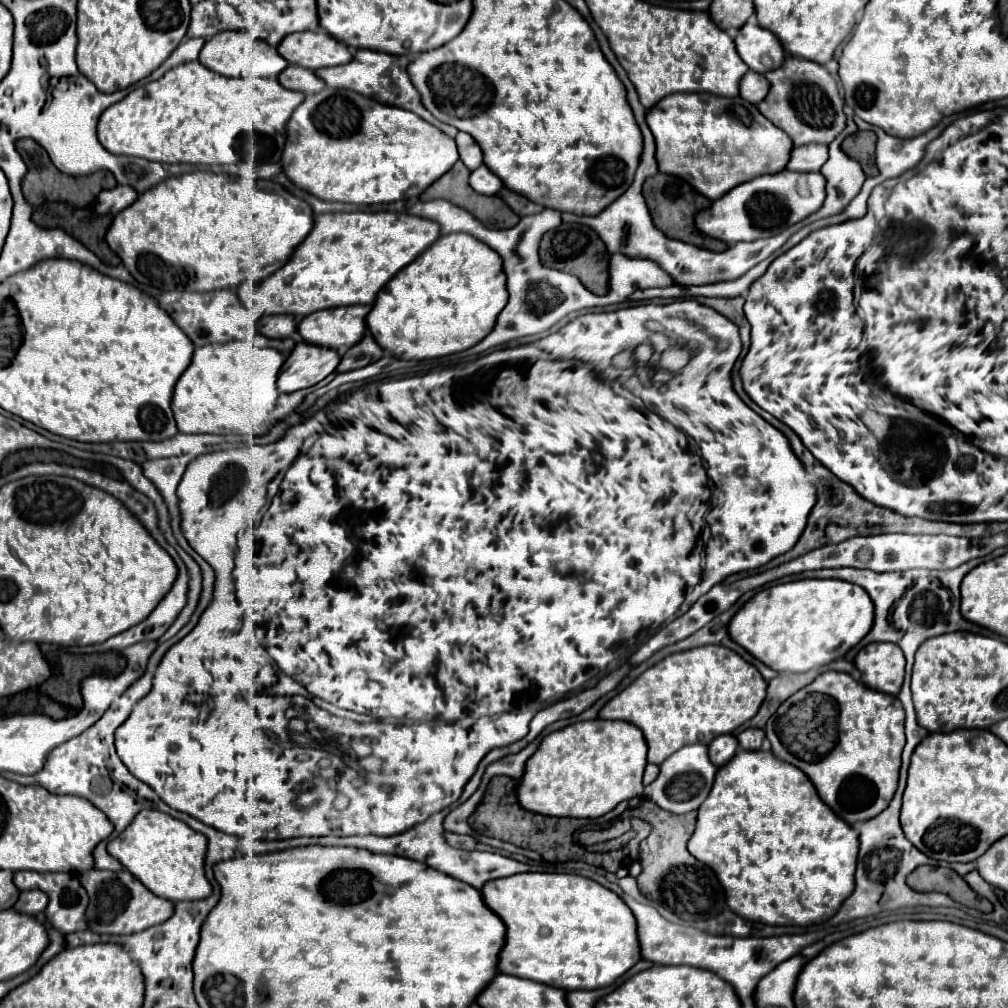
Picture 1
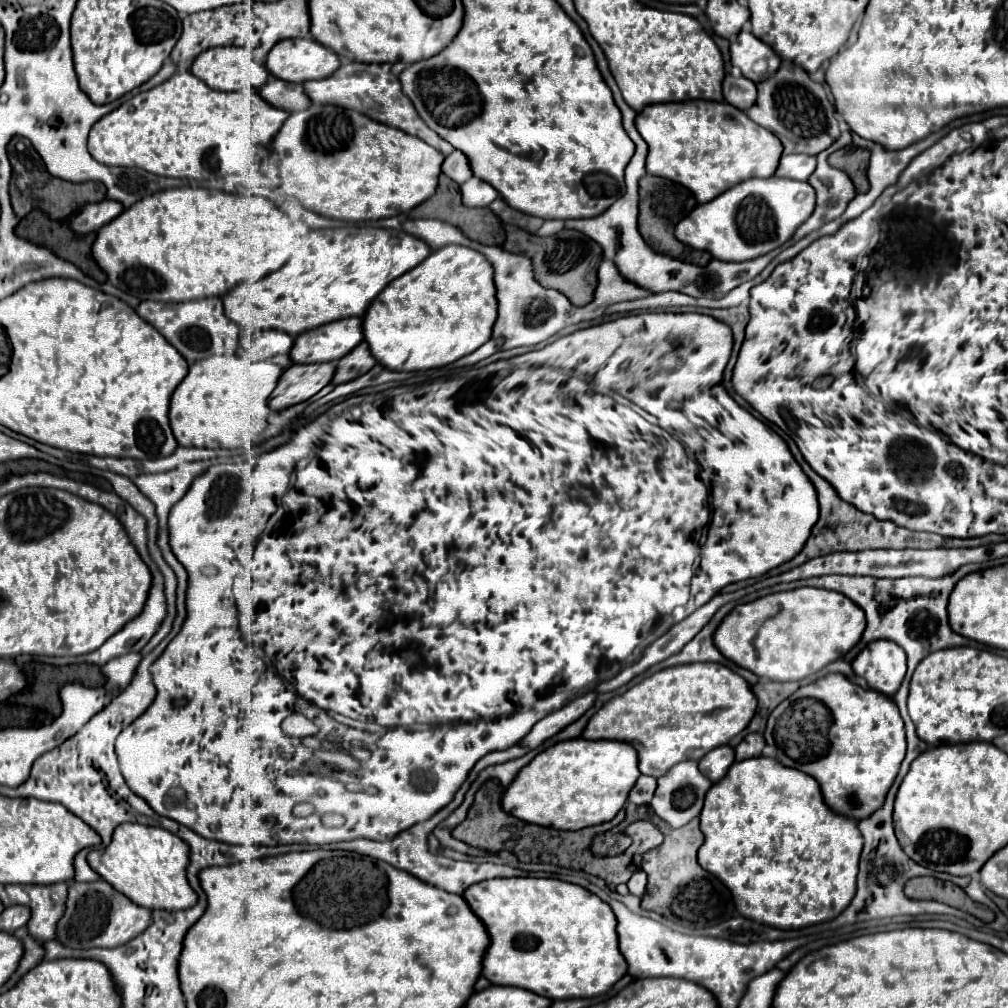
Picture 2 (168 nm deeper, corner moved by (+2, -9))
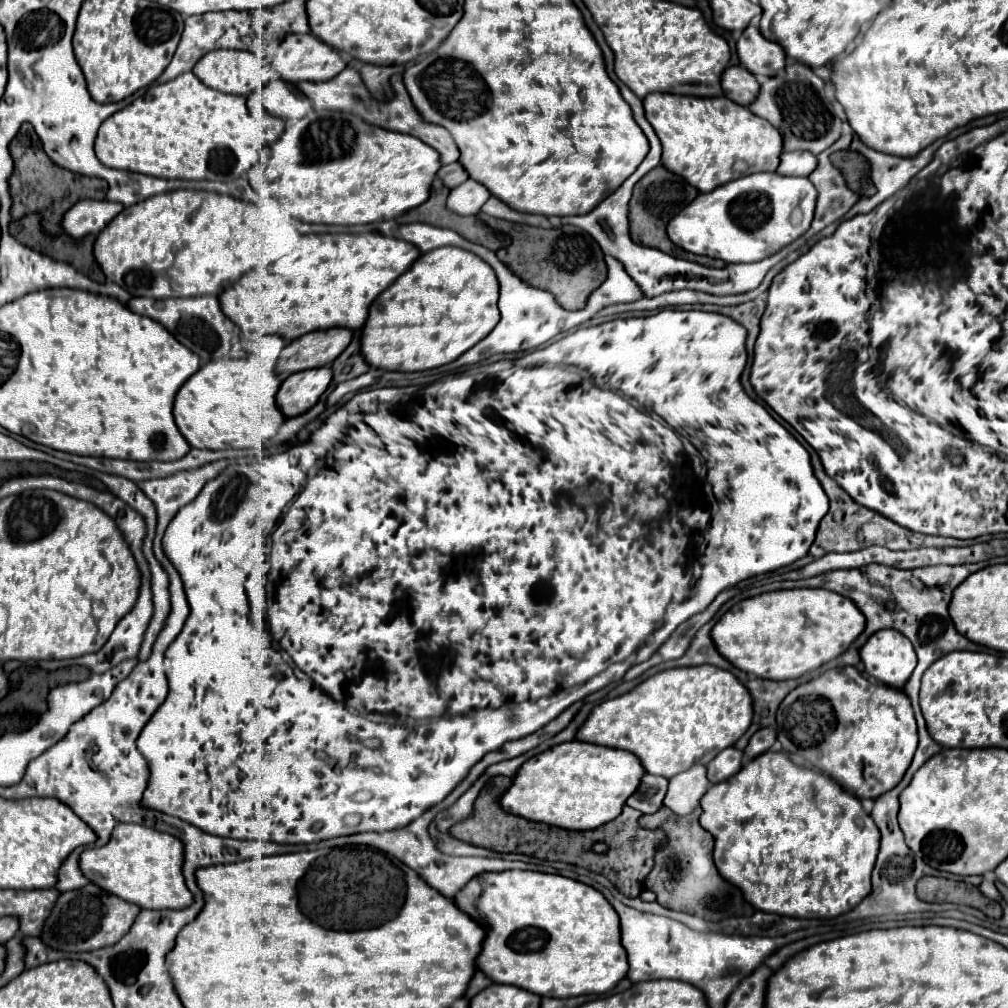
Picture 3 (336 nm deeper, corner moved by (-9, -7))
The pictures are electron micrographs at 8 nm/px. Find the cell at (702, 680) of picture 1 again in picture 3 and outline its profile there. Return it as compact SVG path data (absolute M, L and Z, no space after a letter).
M715 665L675 667L655 673L625 695L599 703L577 731L577 739L595 745L627 749L641 759L647 773L671 779L695 763L707 765L721 749L731 747L749 729L751 719L753 699L749 697L749 689L745 689L745 685L733 673L717 669Z

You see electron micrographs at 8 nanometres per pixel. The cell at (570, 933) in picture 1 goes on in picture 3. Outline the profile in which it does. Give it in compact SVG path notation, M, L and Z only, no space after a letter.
M537 871L481 873L455 895L455 903L471 919L479 921L487 933L483 941L485 947L477 957L477 967L495 983L517 985L541 997L565 999L577 995L605 995L627 977L629 961L621 945L619 915L611 903L589 885Z

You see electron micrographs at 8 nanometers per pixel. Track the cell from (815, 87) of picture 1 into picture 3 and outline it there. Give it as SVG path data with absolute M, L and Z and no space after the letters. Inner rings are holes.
M803 63L787 65L777 77L767 79L761 85L759 97L749 105L749 111L755 115L761 115L767 119L783 137L785 151L811 151L811 153L821 153L821 145L833 145L841 137L841 125L843 119L835 113L833 101L829 99L825 91L823 79L819 79L811 67ZM809 145L809 147L803 147ZM819 145L819 147L817 147Z

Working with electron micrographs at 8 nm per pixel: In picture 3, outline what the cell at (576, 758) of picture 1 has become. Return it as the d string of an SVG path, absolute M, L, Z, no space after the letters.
M575 739L555 745L523 763L511 787L501 797L501 807L507 813L561 829L597 829L621 815L625 801L639 787L643 775L645 769L637 755Z

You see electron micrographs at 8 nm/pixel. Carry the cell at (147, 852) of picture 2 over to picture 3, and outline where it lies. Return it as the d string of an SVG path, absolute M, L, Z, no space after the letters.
M121 823L113 829L107 845L85 849L79 861L87 879L129 903L137 903L141 909L185 909L193 903L181 869L185 849L173 835L137 823Z

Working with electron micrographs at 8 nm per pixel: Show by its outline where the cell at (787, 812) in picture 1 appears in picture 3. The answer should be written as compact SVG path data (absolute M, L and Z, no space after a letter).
M767 751L761 757L743 765L743 769L737 775L733 775L729 781L711 785L711 789L701 799L701 809L703 809L703 815L699 817L699 821L715 837L713 861L715 861L721 877L725 877L729 883L737 885L743 891L745 899L755 909L761 909L765 913L795 917L795 919L833 919L833 917L839 917L839 915L851 911L853 907L857 907L859 901L871 891L871 871L873 871L873 863L875 863L875 857L879 851L879 829L873 823L871 815L863 811L861 801L857 797L853 797L828 776L812 768L791 763L783 752Z

